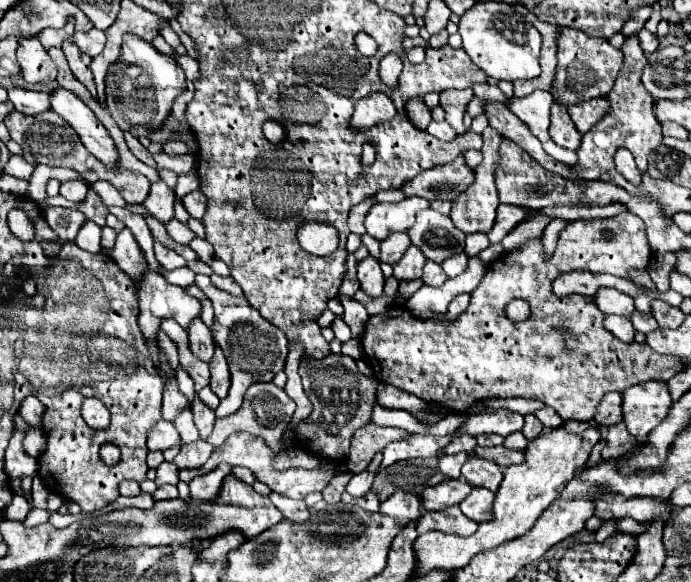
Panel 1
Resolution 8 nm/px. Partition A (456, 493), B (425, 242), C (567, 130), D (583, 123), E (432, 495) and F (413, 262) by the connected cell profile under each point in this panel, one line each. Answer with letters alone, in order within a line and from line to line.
A E
B
C
D
F

